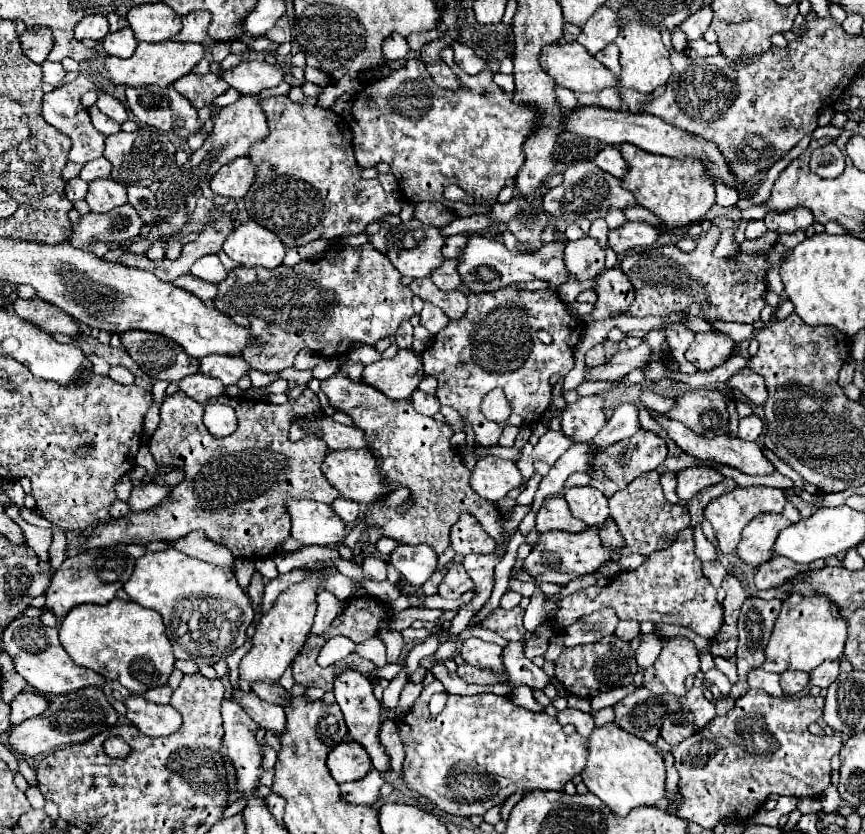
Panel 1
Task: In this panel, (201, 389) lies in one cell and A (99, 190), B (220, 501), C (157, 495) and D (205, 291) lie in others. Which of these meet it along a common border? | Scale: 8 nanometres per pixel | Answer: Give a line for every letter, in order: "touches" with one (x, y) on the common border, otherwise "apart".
A: apart
B: touches (191, 397)
C: apart
D: apart

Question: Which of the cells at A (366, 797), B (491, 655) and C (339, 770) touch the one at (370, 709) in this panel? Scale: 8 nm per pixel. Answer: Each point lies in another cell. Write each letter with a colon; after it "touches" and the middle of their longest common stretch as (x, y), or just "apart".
A: touches (377, 770)
B: apart
C: touches (364, 749)

